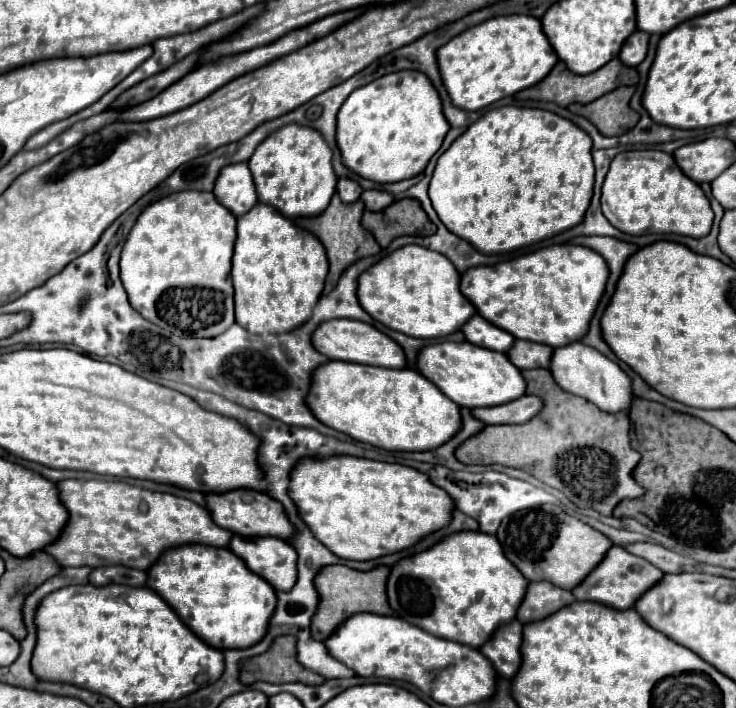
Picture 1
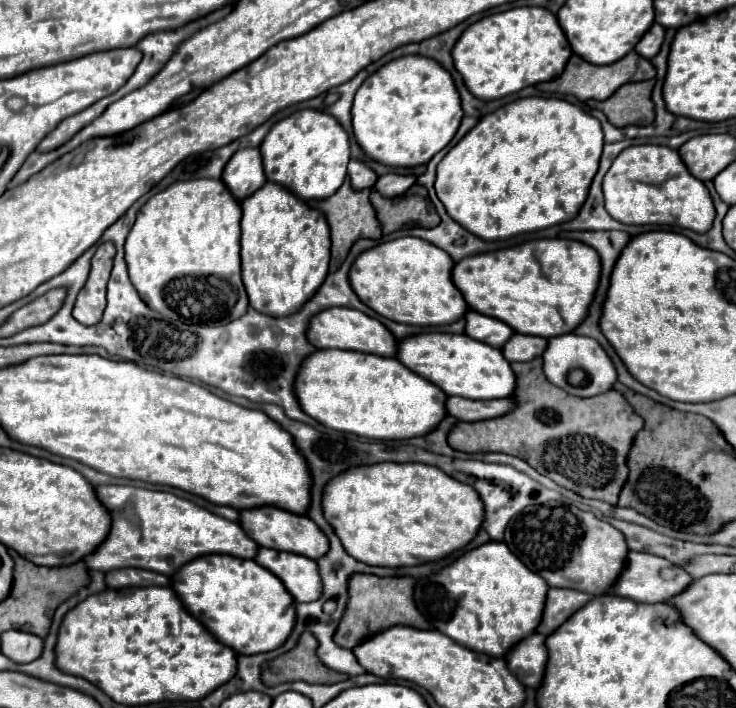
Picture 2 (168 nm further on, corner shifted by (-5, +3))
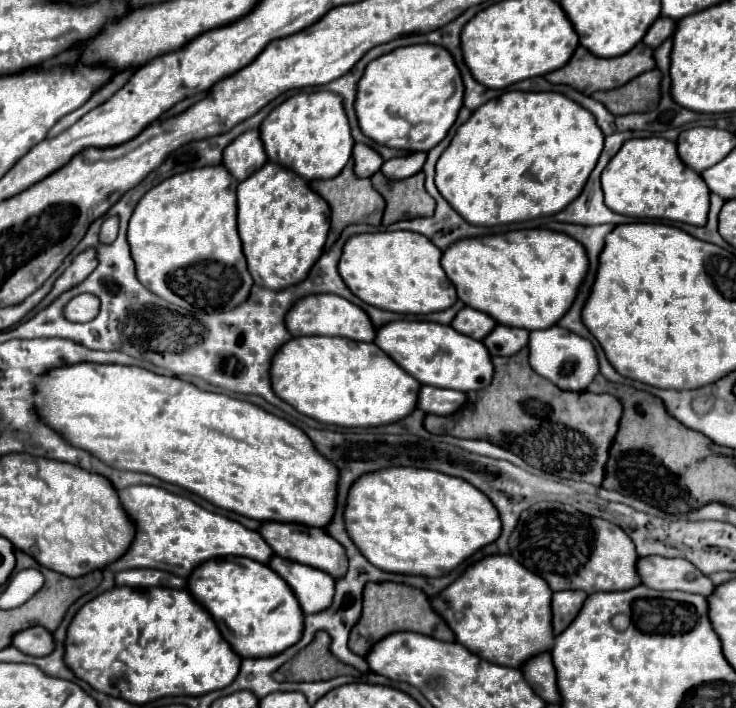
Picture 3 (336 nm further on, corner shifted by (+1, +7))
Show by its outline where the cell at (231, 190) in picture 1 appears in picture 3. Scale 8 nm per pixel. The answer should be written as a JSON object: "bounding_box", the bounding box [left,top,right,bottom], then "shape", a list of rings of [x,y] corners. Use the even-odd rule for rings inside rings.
{"bounding_box":[222,131,266,181],"shape":[[[246,131],[238,139],[234,139],[226,149],[224,149],[224,159],[222,165],[238,179],[244,181],[252,173],[256,173],[262,165],[266,163],[266,153],[260,141],[260,133]]]}

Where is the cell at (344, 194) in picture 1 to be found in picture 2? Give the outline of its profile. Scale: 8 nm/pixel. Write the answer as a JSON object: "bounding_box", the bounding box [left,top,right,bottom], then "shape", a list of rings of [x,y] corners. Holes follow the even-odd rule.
{"bounding_box":[348,159,378,189],"shape":[[[352,159],[350,165],[348,165],[348,177],[352,181],[352,187],[354,189],[366,189],[366,187],[374,187],[378,175],[362,161],[358,159]]]}

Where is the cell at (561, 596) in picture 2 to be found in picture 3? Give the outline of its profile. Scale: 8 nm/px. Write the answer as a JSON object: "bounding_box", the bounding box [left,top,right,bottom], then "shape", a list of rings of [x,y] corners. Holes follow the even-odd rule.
{"bounding_box":[552,591,588,633],"shape":[[[556,591],[552,595],[552,629],[554,633],[562,633],[572,619],[578,615],[582,603],[586,601],[588,593],[584,591]]]}

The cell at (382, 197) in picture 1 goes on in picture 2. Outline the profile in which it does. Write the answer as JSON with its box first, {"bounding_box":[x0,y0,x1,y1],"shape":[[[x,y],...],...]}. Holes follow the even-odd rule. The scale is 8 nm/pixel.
{"bounding_box":[376,173,416,197],"shape":[[[388,173],[388,175],[382,175],[382,177],[376,181],[376,189],[378,189],[384,197],[396,197],[396,195],[402,195],[404,191],[408,191],[414,183],[416,183],[416,175]]]}

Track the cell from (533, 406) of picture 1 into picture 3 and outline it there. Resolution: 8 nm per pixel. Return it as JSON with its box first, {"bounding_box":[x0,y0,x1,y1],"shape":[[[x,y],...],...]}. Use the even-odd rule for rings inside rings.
{"bounding_box":[418,385,468,415],"shape":[[[424,385],[418,395],[418,409],[432,415],[454,415],[458,409],[466,405],[468,397],[462,391],[452,389],[434,389]]]}

